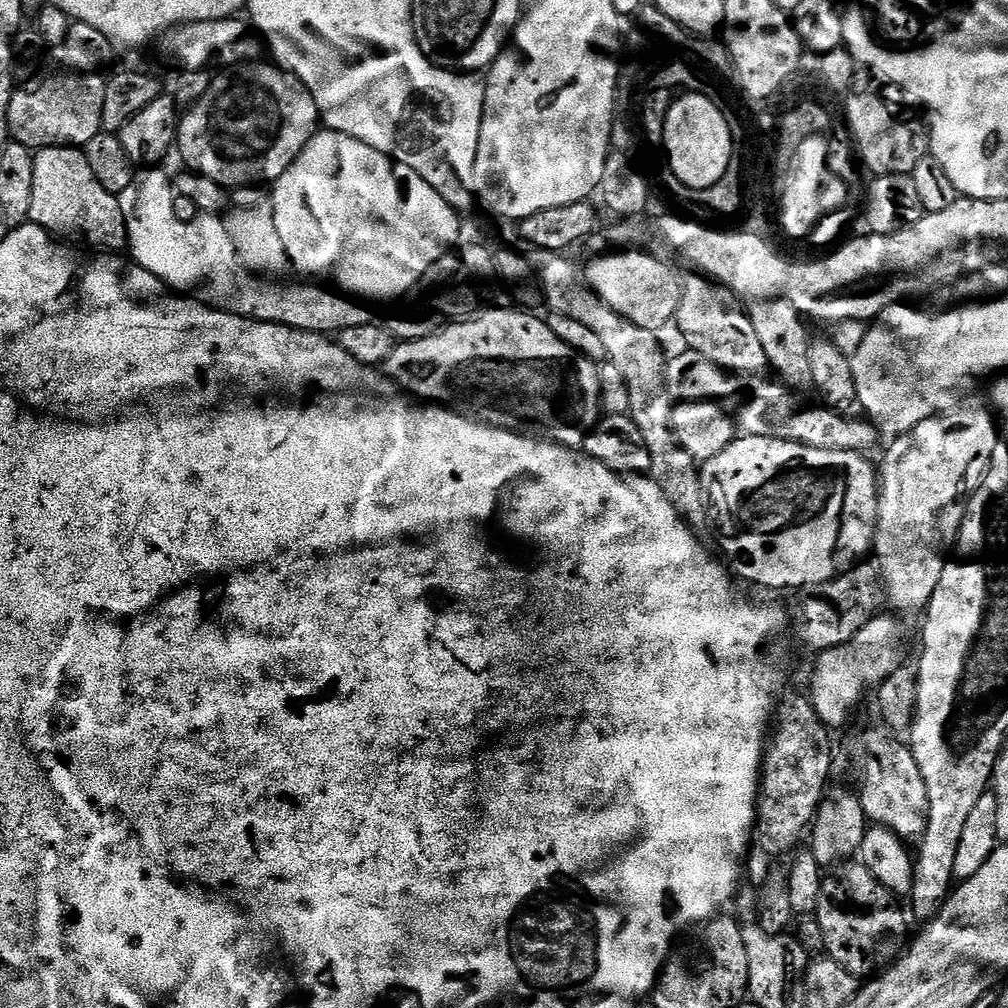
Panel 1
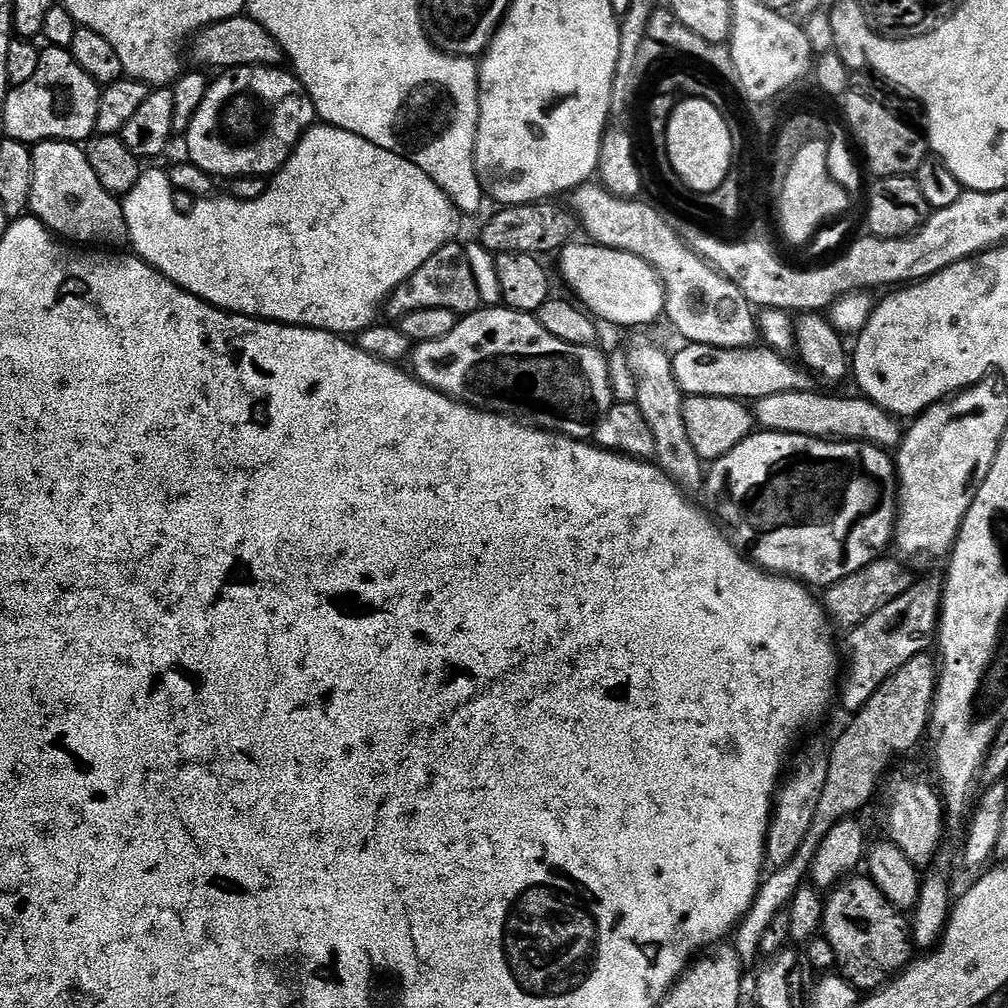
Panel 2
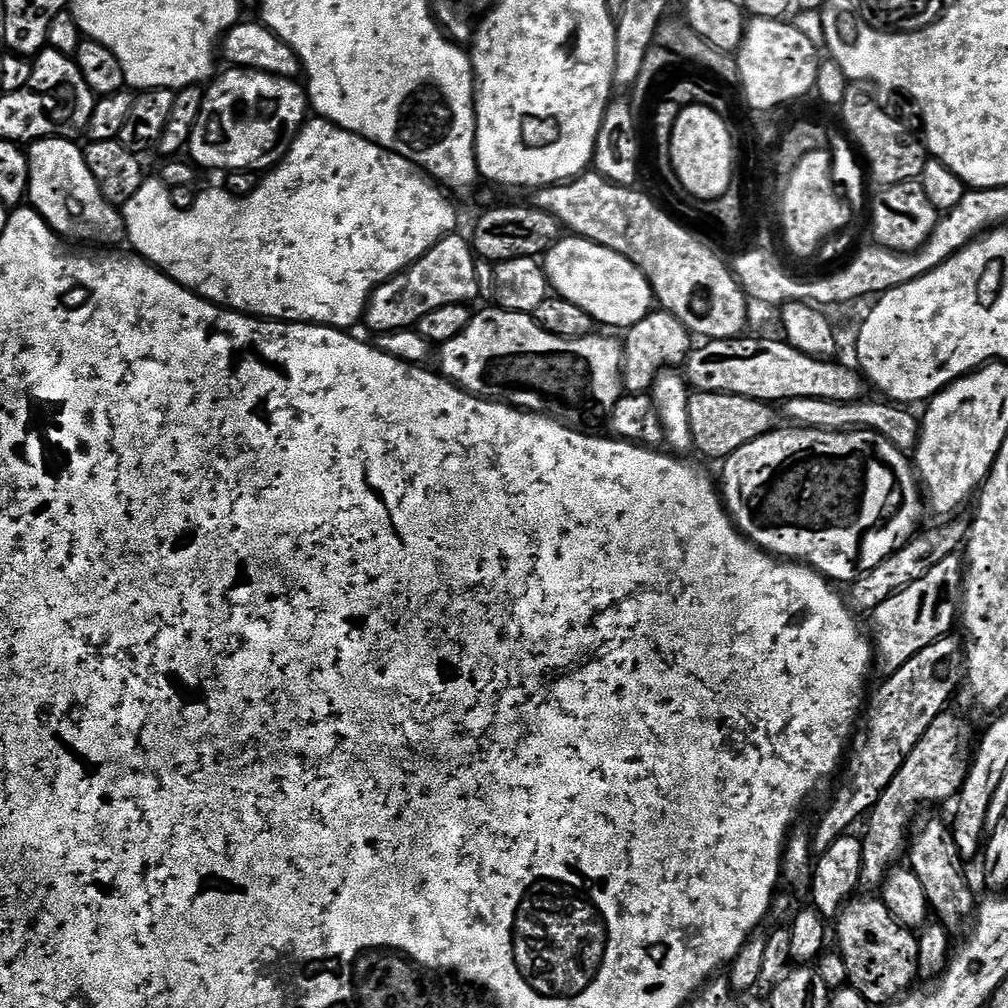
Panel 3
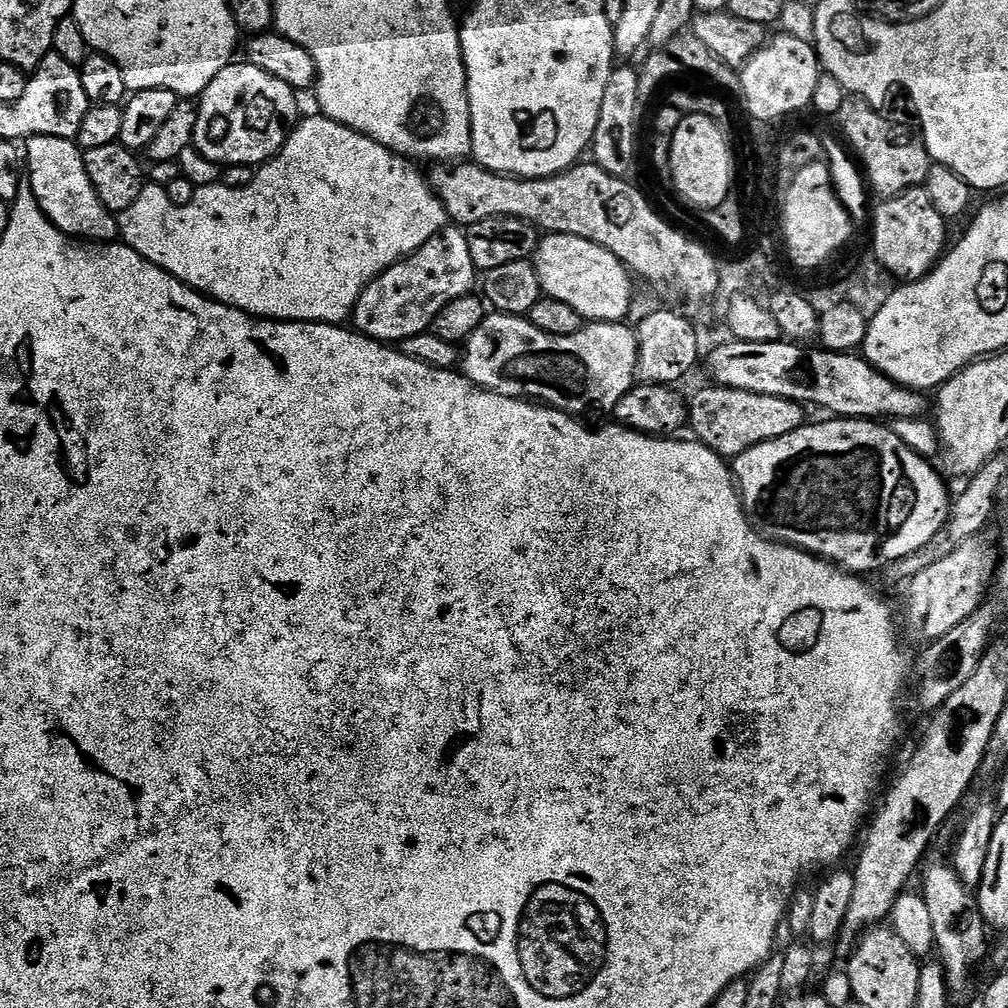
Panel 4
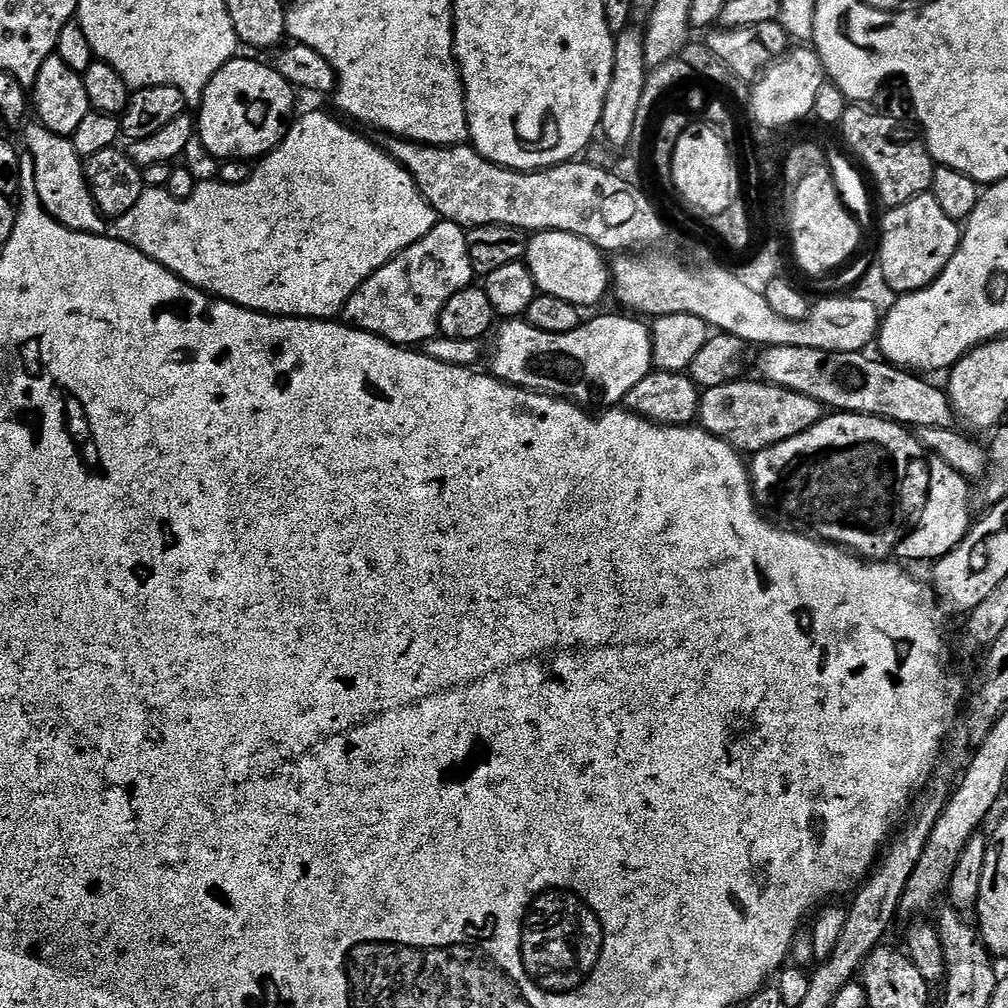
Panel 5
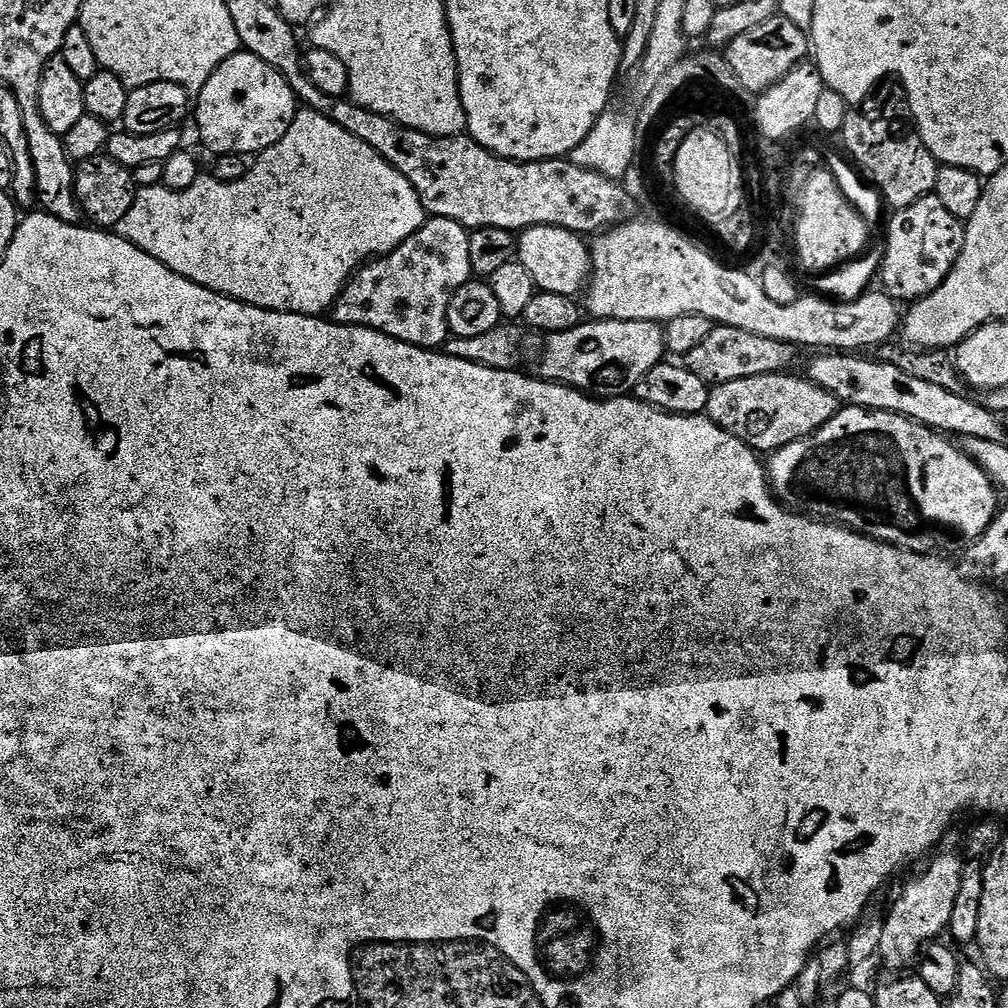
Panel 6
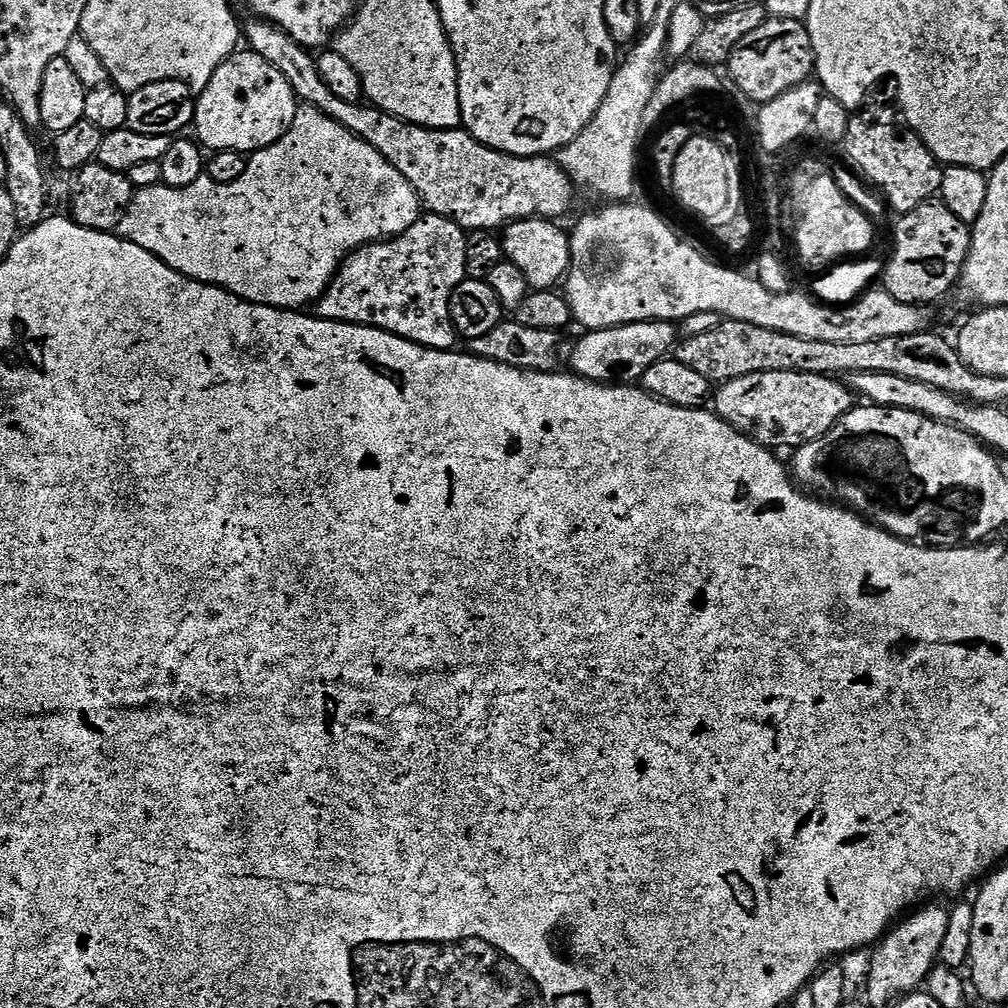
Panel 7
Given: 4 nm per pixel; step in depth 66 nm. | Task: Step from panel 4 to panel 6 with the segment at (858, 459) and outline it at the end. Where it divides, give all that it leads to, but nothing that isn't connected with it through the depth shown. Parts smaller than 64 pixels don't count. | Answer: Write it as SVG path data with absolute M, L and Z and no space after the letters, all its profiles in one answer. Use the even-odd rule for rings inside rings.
M841 407L826 426L806 438L782 446L771 453L769 460L772 461L767 461L766 475L775 499L791 511L850 528L872 540L910 552L925 551L924 536L934 535L936 524L953 528L965 542L977 540L998 511L998 488L979 465L947 435L893 412Z

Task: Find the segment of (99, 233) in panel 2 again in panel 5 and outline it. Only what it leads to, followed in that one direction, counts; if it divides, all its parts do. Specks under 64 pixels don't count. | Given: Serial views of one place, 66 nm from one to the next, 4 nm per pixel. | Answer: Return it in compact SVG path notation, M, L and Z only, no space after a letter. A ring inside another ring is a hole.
M33 122L24 132L26 154L34 162L32 181L36 187L36 197L39 198L44 211L62 226L75 232L85 232L91 236L103 236L109 231L110 224L100 212L92 189L84 174L85 161L72 145L71 139L58 136L45 128L39 122Z

